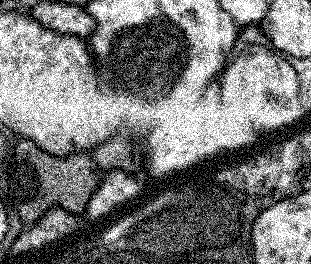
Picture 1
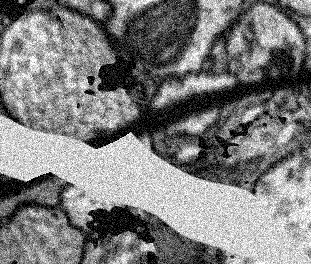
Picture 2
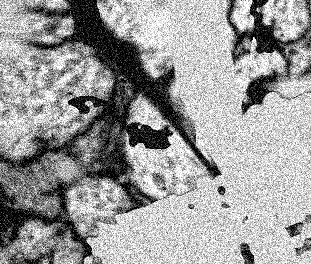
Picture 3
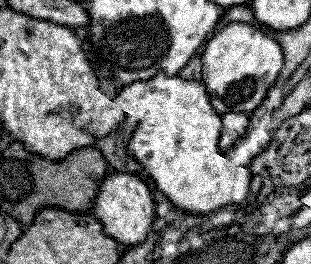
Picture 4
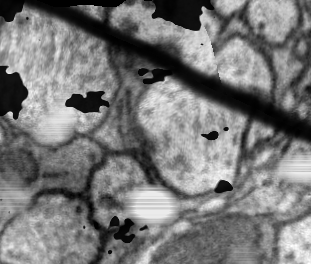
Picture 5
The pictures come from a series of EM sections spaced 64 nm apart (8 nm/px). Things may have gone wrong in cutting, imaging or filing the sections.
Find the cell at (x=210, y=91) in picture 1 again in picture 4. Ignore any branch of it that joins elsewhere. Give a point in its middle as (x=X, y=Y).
(x=192, y=71)

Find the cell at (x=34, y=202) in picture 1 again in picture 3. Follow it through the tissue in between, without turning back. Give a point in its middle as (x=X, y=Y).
(x=35, y=190)

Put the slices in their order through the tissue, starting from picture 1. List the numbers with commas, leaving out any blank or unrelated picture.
1, 2, 5, 3, 4

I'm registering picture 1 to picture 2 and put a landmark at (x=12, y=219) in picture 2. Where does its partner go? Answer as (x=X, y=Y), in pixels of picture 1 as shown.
(x=36, y=227)

